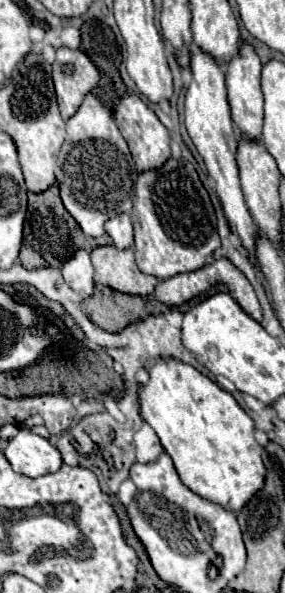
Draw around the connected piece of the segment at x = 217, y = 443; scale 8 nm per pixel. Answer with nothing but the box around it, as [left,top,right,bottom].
[141,359,265,511]

